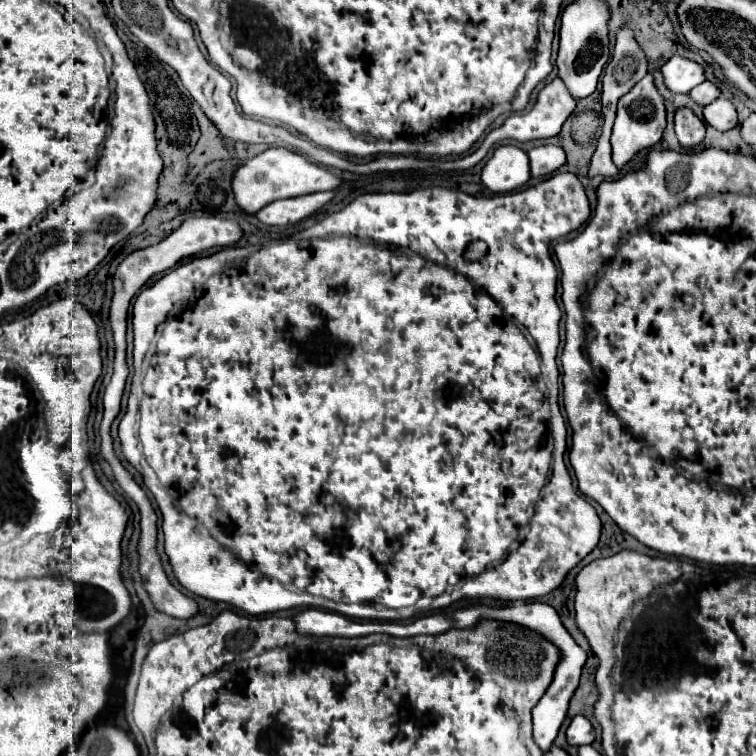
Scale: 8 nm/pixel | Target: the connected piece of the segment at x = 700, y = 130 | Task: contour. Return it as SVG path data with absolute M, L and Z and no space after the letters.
M688 107L676 109L674 123L676 123L678 141L680 141L684 147L692 147L692 145L702 143L704 133L706 133L706 123L704 123L698 115L694 115Z

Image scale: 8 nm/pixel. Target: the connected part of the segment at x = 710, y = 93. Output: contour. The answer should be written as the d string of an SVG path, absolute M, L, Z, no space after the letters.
M704 81L704 83L696 85L696 87L690 91L690 97L692 97L698 105L702 105L702 107L706 107L708 103L712 103L718 95L720 95L720 87L718 87L716 83L712 83L712 81Z

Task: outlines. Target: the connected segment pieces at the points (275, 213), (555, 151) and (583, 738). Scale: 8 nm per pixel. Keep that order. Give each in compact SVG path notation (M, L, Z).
M334 191L326 193L312 193L312 195L302 195L302 197L292 197L292 199L280 199L270 203L268 207L262 207L262 211L256 213L256 217L264 225L288 225L288 223L298 223L304 217L316 213L322 209L326 203L334 199Z
M558 145L534 147L534 149L528 151L528 157L530 157L532 177L544 177L548 173L554 173L566 161L566 153Z
M576 715L566 731L568 735L568 743L570 745L590 745L594 739L596 739L596 733L594 733L594 727L590 723L590 719L586 719L584 715Z

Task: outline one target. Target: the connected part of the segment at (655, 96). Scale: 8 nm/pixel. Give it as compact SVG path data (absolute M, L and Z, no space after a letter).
M648 73L642 81L638 81L628 95L622 95L618 101L618 113L616 113L616 123L612 131L612 159L616 167L624 167L640 149L646 149L650 145L656 145L662 139L666 127L666 107L664 99L658 93L652 75Z

